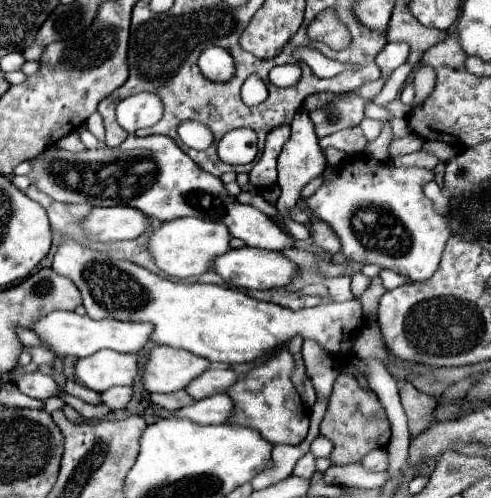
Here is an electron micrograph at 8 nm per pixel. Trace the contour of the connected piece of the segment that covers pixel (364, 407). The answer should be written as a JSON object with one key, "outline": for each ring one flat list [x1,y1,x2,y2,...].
{"outline":[[339,373,321,423,321,433,333,441,333,451,329,455,331,463,349,465,359,463,369,451,377,447,387,447,391,439,391,425,377,395,371,390,362,389,349,373]]}

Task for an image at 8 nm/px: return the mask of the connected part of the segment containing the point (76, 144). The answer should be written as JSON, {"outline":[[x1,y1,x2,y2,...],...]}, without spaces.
{"outline":[[77,131,69,133,67,137,59,139,57,143,59,143,59,147,61,147,61,149,67,149,67,151,71,151,71,153,79,153,79,151,85,151,85,149,87,149,87,147,81,143,81,139,79,139,79,133,77,133]]}

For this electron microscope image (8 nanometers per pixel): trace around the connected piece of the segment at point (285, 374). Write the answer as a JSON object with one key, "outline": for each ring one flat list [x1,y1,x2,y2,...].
{"outline":[[287,347,270,354,259,367,251,369,251,373,243,381,237,381,227,391,229,397,235,401,233,415,227,423,253,427,261,431,261,435,265,435,265,439,275,445,277,443,299,445,309,431,309,411,303,407,303,401,289,379,291,371,293,371,293,357,289,355]]}

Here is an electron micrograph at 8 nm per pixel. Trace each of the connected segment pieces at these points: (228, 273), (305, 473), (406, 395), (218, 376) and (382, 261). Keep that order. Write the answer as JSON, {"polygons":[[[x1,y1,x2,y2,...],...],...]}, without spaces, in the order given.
{"polygons":[[[243,247,243,249,231,249,225,255,221,255,213,271,219,273,229,285,239,289,281,289,289,285,297,277,297,265,287,259,279,251,267,251,267,249,255,249,255,247]],[[307,453,305,457,299,459,293,475,301,477,301,479,309,479,313,473,315,473,315,457,313,457,313,453]],[[399,381,399,393,401,393,403,409,407,411,409,433,419,435,421,431,425,431,435,421,433,411,437,407,437,399,433,395,417,391,407,381]],[[211,367,209,371,205,371,205,375,199,375,193,383,189,383,187,393,197,401,215,393,227,391,235,381,237,381,237,375,233,369]],[[357,153,349,155,341,163,337,177,329,183,323,183,309,199,305,199,305,203,313,215,317,215,333,229,333,233,341,241,341,253,349,261,375,263,383,269,401,273,411,281,425,281,435,273,445,241,451,235,447,219,435,211,433,203,423,193,423,185,429,181,433,181,433,171,429,169,395,167,387,161,379,161,365,153]]]}

